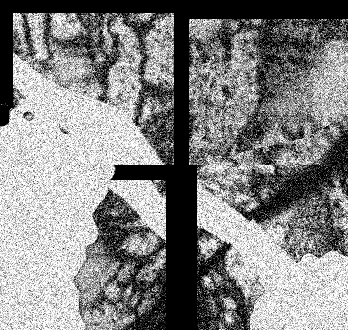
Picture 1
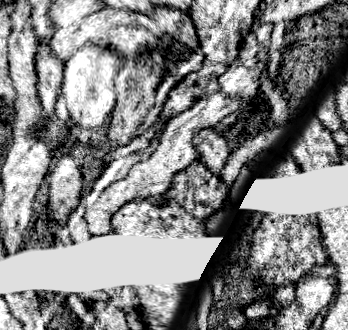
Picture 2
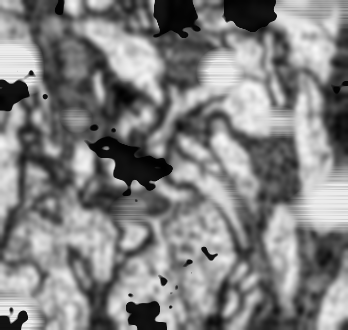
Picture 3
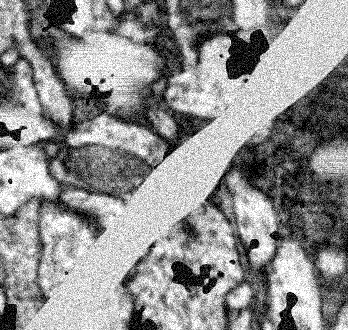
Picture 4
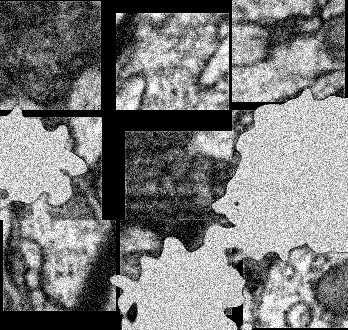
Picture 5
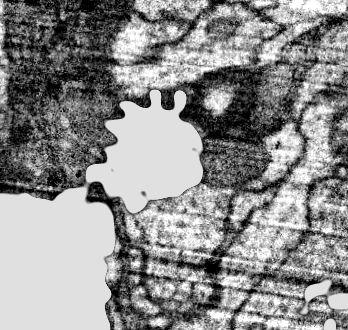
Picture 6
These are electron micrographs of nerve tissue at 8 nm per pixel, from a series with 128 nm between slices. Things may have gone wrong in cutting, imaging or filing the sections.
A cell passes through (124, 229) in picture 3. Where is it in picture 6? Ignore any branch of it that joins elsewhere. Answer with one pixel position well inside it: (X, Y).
(244, 203)

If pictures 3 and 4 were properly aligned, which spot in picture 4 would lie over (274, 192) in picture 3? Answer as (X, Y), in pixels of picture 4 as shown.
(281, 212)

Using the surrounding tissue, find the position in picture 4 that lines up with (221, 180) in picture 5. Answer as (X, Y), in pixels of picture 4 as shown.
(269, 8)

